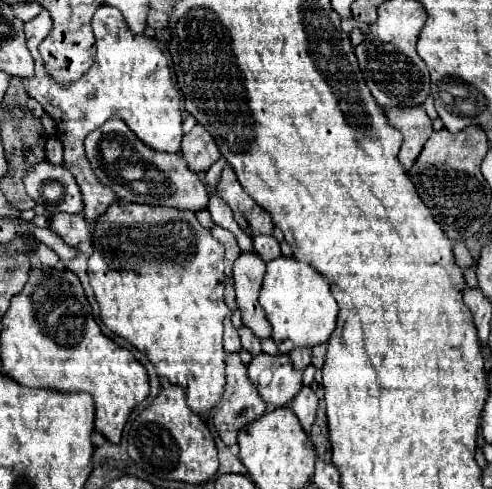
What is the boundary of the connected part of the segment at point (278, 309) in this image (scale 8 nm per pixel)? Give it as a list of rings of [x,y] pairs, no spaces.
[[[291,257],[273,259],[267,263],[267,273],[263,279],[263,289],[259,303],[273,327],[273,341],[281,353],[289,353],[297,347],[315,347],[327,343],[337,323],[337,303],[323,281],[323,277],[309,267]]]

